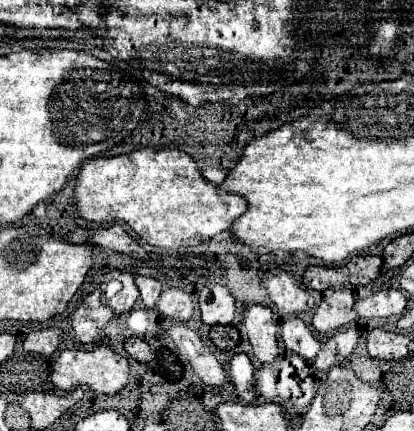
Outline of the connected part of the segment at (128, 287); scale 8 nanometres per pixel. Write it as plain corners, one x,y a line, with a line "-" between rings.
111,271
111,273
107,275
107,279
119,279
119,281
123,283
123,289
121,289
117,295
113,295
113,297
107,301
107,305
109,305
115,313
125,313
125,311
129,311
129,309
135,305
137,297
139,297
139,289
137,289
137,285
135,285
133,273
129,273
129,271

